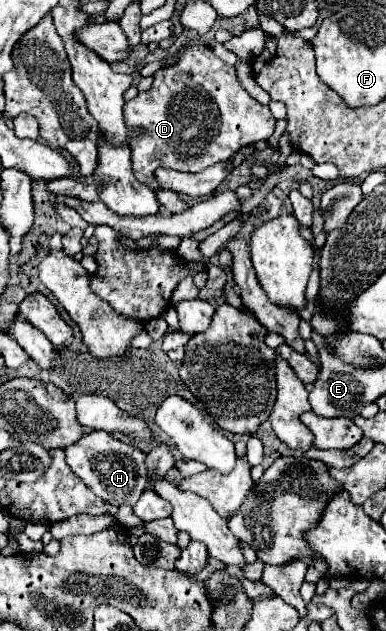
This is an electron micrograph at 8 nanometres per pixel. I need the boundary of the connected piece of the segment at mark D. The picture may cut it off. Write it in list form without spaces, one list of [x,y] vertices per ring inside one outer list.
[[[196,44],[180,50],[178,64],[170,68],[160,68],[154,74],[152,88],[140,92],[134,100],[124,104],[124,122],[128,122],[128,132],[140,130],[138,136],[130,138],[132,150],[132,172],[136,180],[144,186],[156,190],[154,168],[166,166],[178,172],[198,174],[204,168],[232,158],[240,148],[256,144],[258,140],[268,140],[274,132],[276,118],[270,114],[268,106],[258,104],[238,82],[234,66],[226,66],[208,46]]]

